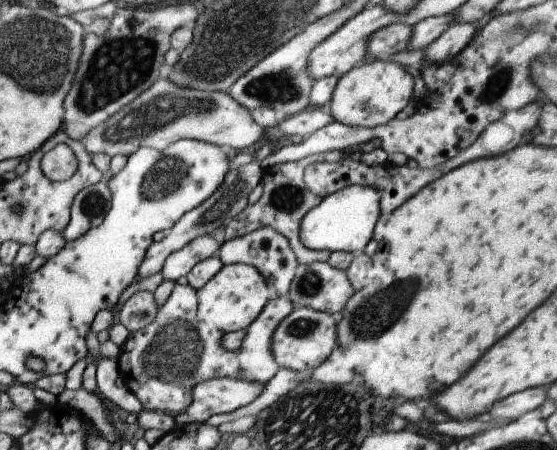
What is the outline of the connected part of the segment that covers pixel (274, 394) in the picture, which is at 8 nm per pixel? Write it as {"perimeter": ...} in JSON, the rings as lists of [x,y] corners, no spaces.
{"perimeter":[[[286,366],[280,367],[278,372],[264,386],[264,392],[254,402],[250,402],[250,404],[231,413],[212,415],[206,424],[218,427],[222,423],[231,423],[238,418],[244,418],[244,416],[260,416],[262,410],[266,410],[268,406],[274,404],[280,396],[284,396],[286,392],[296,388],[296,384],[300,382],[300,373],[292,370],[292,368],[286,368]]]}

